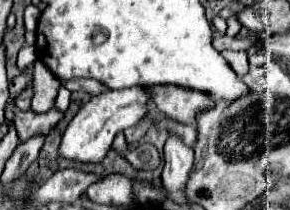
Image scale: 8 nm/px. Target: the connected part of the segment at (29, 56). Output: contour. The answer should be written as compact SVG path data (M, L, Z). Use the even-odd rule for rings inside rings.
M26 45L18 53L17 65L19 69L24 70L29 65L33 64L37 59L37 49L35 45Z

